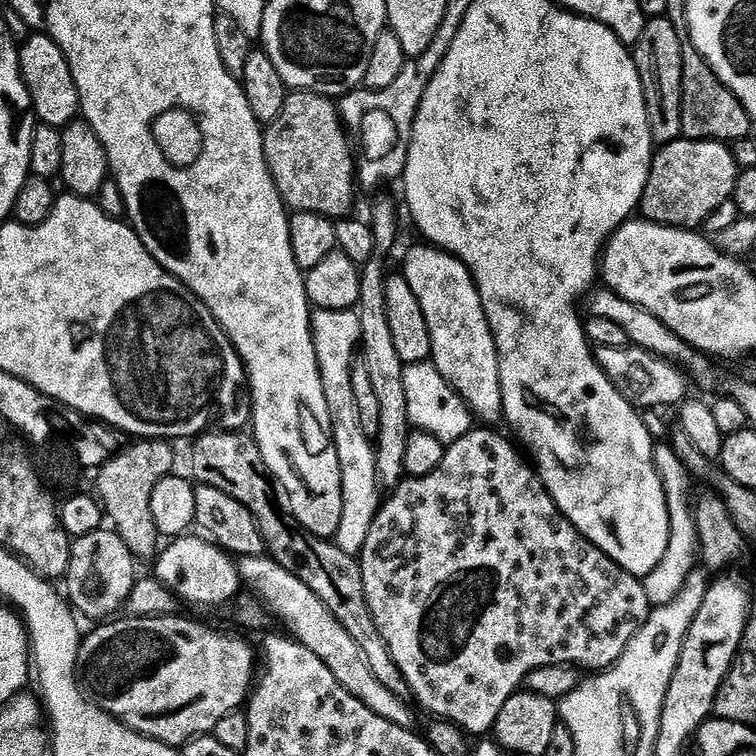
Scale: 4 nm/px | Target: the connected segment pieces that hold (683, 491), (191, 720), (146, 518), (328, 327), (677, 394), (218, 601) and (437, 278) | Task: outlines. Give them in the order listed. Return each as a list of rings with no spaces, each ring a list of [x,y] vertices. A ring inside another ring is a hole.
[[[660,442],[655,445],[654,459],[656,469],[666,490],[668,513],[670,514],[670,542],[662,562],[650,575],[643,577],[644,589],[648,595],[649,605],[657,606],[674,602],[680,591],[687,585],[687,579],[698,564],[698,553],[701,551],[699,532],[696,529],[696,513],[694,511],[694,495],[690,473],[680,456],[673,450],[671,443]],[[697,560],[697,562],[696,562]]]
[[[183,614],[175,616],[128,616],[113,619],[111,622],[101,623],[92,633],[85,635],[80,641],[80,653],[76,663],[78,679],[83,691],[104,711],[109,712],[125,724],[127,728],[132,728],[135,732],[140,732],[143,736],[148,736],[151,740],[157,740],[169,746],[184,746],[189,741],[197,737],[207,736],[212,733],[214,726],[226,718],[226,714],[235,712],[245,707],[250,693],[254,687],[254,681],[258,676],[258,652],[251,648],[240,636],[227,636],[224,632],[219,632],[216,628],[207,628],[204,624],[199,624],[196,620],[187,620]]]
[[[140,438],[121,448],[117,456],[110,457],[95,473],[94,492],[103,505],[105,517],[110,524],[112,520],[111,527],[140,562],[151,561],[162,548],[162,537],[154,522],[154,510],[150,510],[150,498],[154,498],[154,486],[177,471],[176,452],[172,448],[175,447],[167,440]]]
[[[315,309],[312,314],[313,340],[316,344],[320,373],[326,402],[333,413],[333,449],[338,454],[339,468],[343,480],[343,510],[334,542],[346,554],[359,557],[365,546],[370,526],[380,509],[380,481],[377,472],[376,450],[371,437],[362,430],[358,418],[358,406],[354,397],[352,370],[356,365],[358,347],[361,345],[361,321],[355,309],[346,311],[322,311]]]
[[[606,346],[596,348],[594,352],[596,363],[610,378],[612,385],[619,390],[637,410],[665,410],[673,404],[679,405],[689,395],[689,377],[683,368],[670,360],[664,360],[658,354],[650,354],[635,346],[619,348]]]
[[[185,534],[175,537],[169,543],[172,545],[169,548],[167,545],[155,557],[154,575],[156,579],[161,580],[181,601],[189,600],[190,603],[197,604],[200,608],[220,608],[228,603],[231,605],[242,592],[237,561],[211,539],[200,534],[192,535]]]
[[[428,242],[416,244],[404,256],[402,275],[410,282],[410,290],[414,290],[414,298],[418,298],[418,306],[422,306],[422,314],[426,314],[426,326],[430,330],[432,343],[431,363],[446,378],[453,390],[467,402],[473,417],[481,425],[496,426],[504,420],[504,403],[500,389],[500,352],[496,348],[496,337],[484,313],[484,303],[476,289],[476,282],[467,266],[456,256],[450,255],[443,248],[437,248]]]

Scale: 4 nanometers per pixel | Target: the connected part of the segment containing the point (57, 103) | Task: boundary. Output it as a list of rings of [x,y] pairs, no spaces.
[[[36,32],[28,41],[19,45],[20,73],[28,87],[32,99],[32,112],[40,124],[49,124],[58,129],[63,129],[70,122],[74,122],[81,115],[80,91],[74,82],[74,74],[70,74],[70,62],[45,32]]]

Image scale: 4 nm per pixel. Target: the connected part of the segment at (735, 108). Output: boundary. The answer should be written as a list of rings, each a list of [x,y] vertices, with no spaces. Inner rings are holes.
[[[695,46],[688,48],[688,76],[682,74],[682,132],[690,140],[718,140],[731,146],[737,140],[746,140],[753,135],[754,118],[742,106],[742,102],[716,77],[714,70],[696,52]]]

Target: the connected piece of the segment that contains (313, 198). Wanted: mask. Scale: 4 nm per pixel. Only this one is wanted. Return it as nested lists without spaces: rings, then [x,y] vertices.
[[[292,90],[282,106],[282,114],[263,129],[264,153],[270,174],[280,191],[280,197],[292,212],[309,212],[329,218],[348,218],[353,215],[352,203],[358,193],[356,165],[357,153],[354,151],[350,133],[340,116],[340,105],[333,97],[323,96],[318,90]]]

